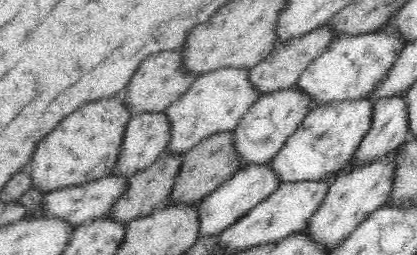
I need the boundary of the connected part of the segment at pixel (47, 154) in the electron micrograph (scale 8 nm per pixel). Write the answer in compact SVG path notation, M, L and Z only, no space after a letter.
M119 96L80 106L76 112L68 114L50 134L36 142L28 162L31 188L49 193L108 176L131 115Z

